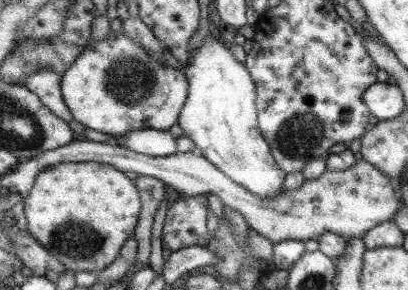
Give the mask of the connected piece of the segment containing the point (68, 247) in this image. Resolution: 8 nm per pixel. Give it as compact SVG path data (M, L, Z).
M93 161L57 163L56 167L41 171L36 176L28 196L22 203L27 231L50 253L50 256L57 257L66 269L74 273L98 273L117 259L121 247L133 237L141 203L136 188L130 179L124 177L124 172L120 173L117 168L105 163Z

